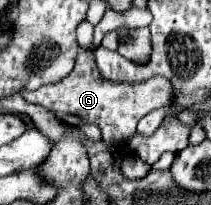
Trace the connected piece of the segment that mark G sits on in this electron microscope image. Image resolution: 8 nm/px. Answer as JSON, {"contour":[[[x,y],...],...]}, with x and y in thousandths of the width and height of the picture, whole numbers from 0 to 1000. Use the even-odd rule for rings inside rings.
{"contour":[[[379,244],[370,263],[431,263],[431,288],[427,273],[365,273],[346,341],[303,390],[166,444],[104,439],[109,478],[227,527],[313,605],[455,605],[483,644],[483,683],[521,712],[588,702],[645,644],[645,605],[673,566],[739,527],[777,527],[787,488],[806,488],[806,400],[768,390],[768,371],[730,371],[673,410],[502,410],[464,351],[436,254]]]}

